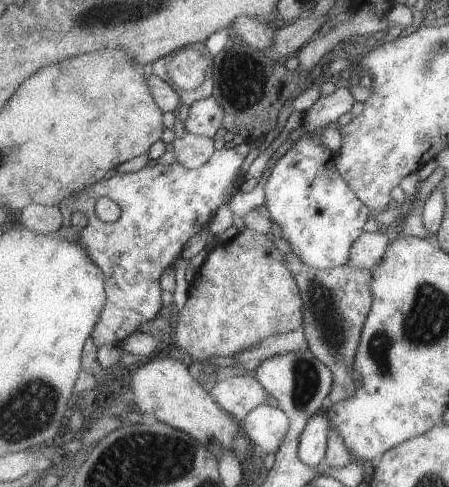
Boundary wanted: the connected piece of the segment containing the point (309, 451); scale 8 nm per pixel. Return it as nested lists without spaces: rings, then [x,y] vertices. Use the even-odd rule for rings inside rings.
[[[317,413],[309,418],[300,437],[299,455],[305,464],[315,467],[325,463],[329,449],[328,431],[333,427],[327,413]]]

